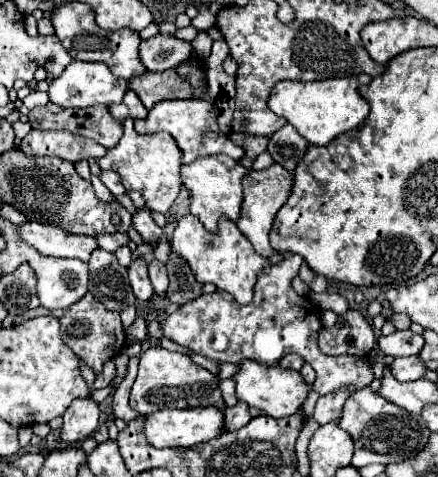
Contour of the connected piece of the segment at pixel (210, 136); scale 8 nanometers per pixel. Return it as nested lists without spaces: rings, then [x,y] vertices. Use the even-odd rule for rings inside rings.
[[[189,98],[189,100],[163,100],[159,104],[155,104],[149,110],[149,116],[145,120],[135,120],[135,130],[139,134],[149,134],[149,132],[169,132],[181,154],[183,154],[183,164],[195,162],[197,158],[203,156],[213,156],[213,154],[227,154],[233,160],[239,160],[245,156],[245,150],[241,146],[235,146],[225,134],[219,132],[217,126],[217,114],[211,102],[207,100],[197,100],[197,98]]]

